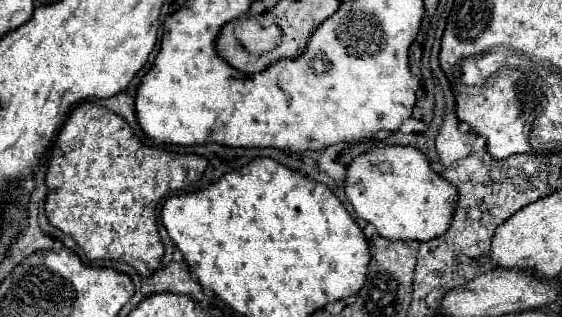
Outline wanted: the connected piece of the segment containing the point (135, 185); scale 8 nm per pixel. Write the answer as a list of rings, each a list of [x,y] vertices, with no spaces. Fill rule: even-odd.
[[[83,102],[69,112],[63,128],[59,130],[49,158],[47,170],[47,218],[49,222],[73,236],[85,250],[89,260],[121,260],[131,264],[139,274],[151,276],[163,258],[163,244],[157,236],[157,202],[171,190],[185,188],[197,182],[207,168],[207,160],[197,154],[177,154],[169,150],[143,148],[141,140],[133,134],[131,126],[109,108],[93,102]]]

